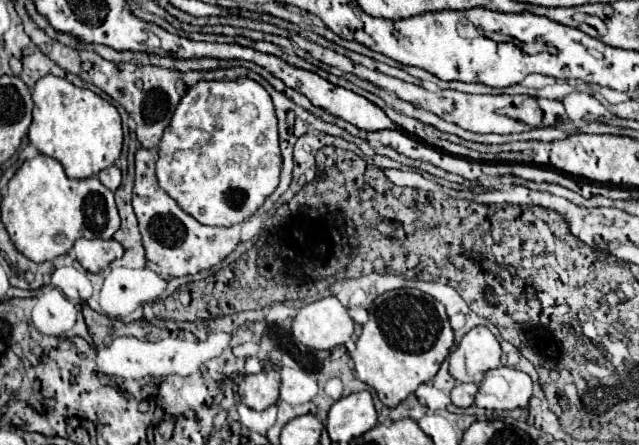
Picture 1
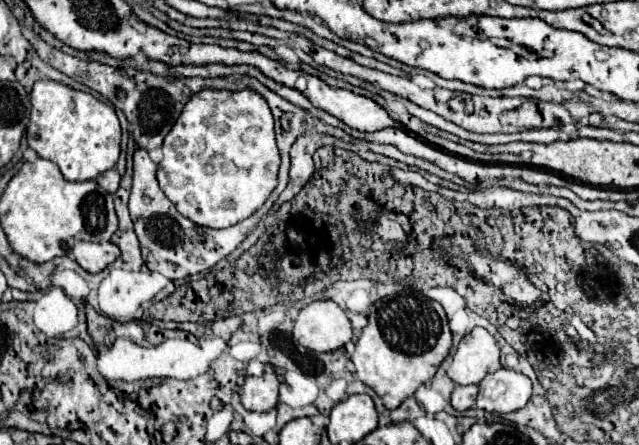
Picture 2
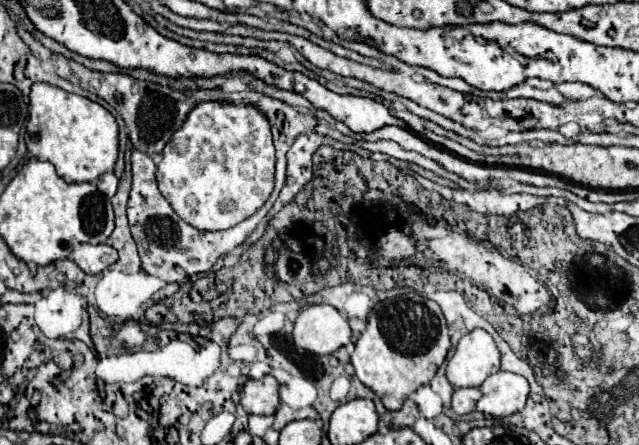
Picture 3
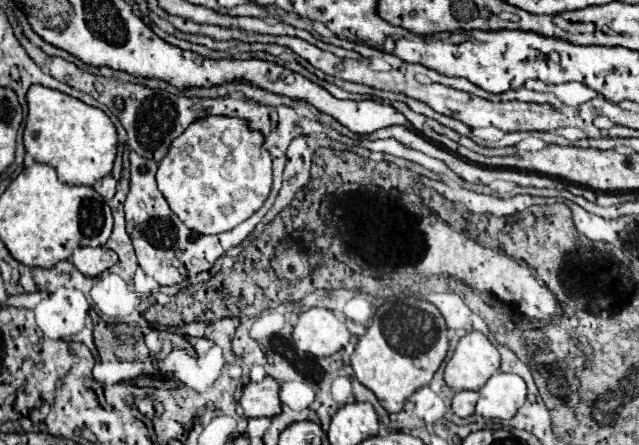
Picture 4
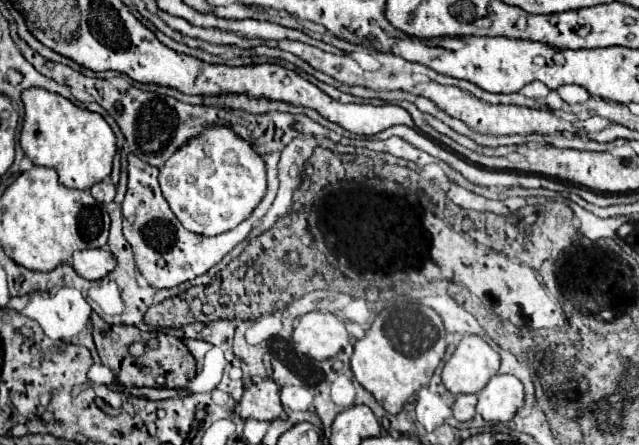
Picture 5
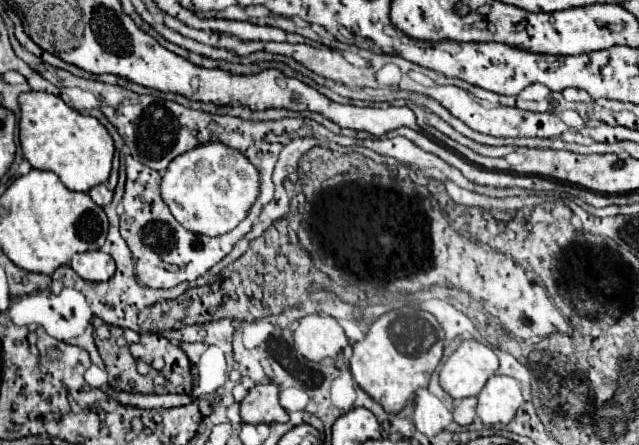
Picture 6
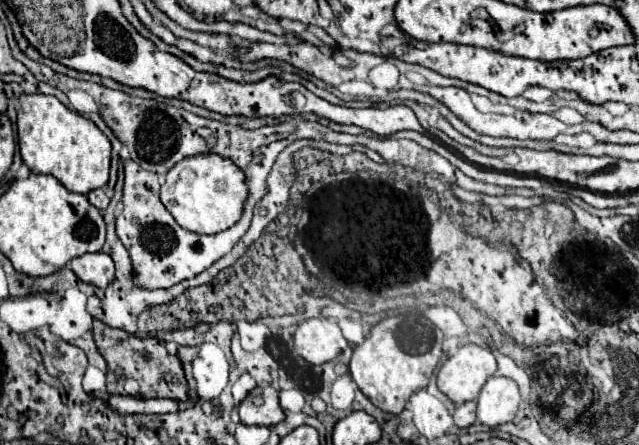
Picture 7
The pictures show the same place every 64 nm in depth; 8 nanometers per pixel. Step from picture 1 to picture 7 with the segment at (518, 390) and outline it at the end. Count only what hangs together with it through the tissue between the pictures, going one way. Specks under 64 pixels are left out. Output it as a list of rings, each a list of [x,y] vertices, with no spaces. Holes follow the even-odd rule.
[[[492,376],[478,396],[478,422],[484,426],[500,426],[510,420],[514,420],[518,404],[520,404],[520,392],[518,384],[510,378],[498,378]]]

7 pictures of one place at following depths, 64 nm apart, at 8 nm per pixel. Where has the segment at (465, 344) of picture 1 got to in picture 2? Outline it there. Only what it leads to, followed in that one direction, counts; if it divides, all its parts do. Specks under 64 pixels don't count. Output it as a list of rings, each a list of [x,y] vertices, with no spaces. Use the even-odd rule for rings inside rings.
[[[474,328],[458,344],[458,348],[452,356],[452,364],[448,368],[448,376],[456,384],[478,384],[486,374],[496,372],[498,368],[500,368],[500,346],[498,346],[498,342],[494,340],[494,336],[486,328]]]

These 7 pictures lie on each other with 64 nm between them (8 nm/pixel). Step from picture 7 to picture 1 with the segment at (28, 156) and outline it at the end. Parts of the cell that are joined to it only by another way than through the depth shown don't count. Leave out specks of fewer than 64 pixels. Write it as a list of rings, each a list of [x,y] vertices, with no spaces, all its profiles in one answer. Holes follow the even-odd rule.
[[[44,76],[32,90],[34,120],[28,130],[38,152],[56,158],[70,178],[90,178],[112,166],[122,152],[122,122],[116,106],[88,88],[78,88],[58,76]]]

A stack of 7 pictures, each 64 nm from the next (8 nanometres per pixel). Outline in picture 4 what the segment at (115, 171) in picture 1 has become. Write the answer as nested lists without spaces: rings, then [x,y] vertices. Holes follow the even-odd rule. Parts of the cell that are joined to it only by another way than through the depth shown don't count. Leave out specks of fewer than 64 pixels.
[[[104,176],[102,180],[98,180],[94,184],[94,190],[104,196],[104,200],[110,200],[114,194],[116,194],[116,180],[112,176]]]

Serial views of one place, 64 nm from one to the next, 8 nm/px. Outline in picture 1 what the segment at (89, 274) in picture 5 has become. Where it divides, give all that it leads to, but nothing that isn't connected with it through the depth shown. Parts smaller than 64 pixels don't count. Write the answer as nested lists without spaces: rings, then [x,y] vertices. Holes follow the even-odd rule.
[[[80,238],[74,244],[74,252],[76,252],[76,260],[88,270],[98,274],[100,270],[104,270],[112,260],[124,256],[124,246],[120,242],[116,242],[114,238],[110,240],[86,240]]]

